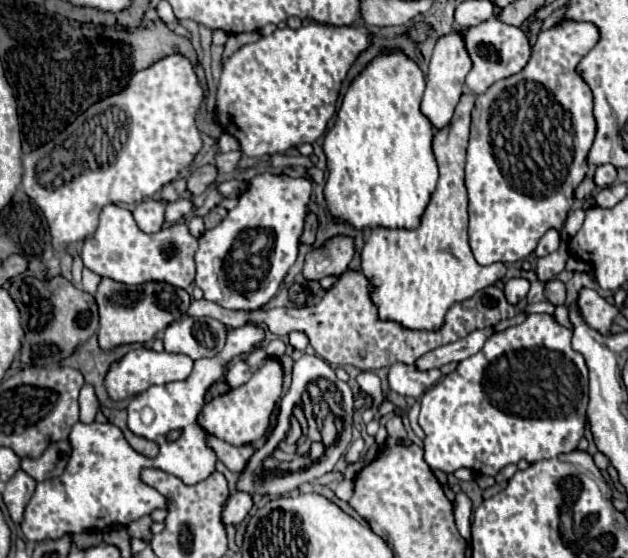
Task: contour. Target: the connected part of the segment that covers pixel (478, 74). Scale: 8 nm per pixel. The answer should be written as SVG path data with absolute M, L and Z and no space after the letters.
M489 18L487 22L479 22L479 26L459 28L459 34L463 34L467 54L473 62L473 68L467 74L467 86L473 94L483 94L493 82L523 70L523 66L527 64L529 54L531 54L529 40L527 40L525 32L515 26L507 26L507 24L499 22L497 18Z

